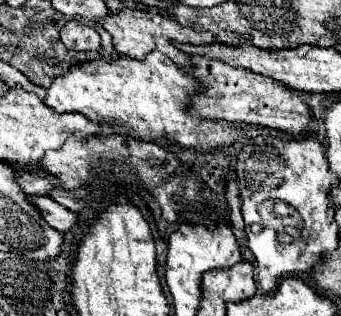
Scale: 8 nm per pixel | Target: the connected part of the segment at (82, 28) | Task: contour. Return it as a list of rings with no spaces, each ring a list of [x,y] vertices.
[[[69,21],[61,29],[61,41],[67,49],[73,49],[73,51],[99,51],[101,49],[99,33],[81,21]]]

